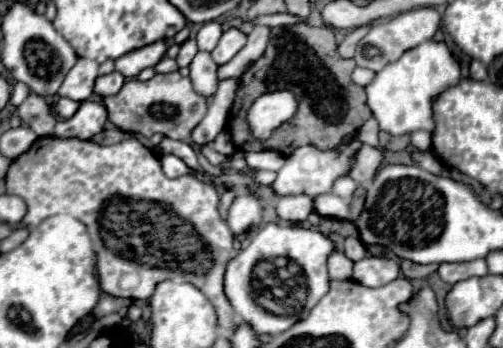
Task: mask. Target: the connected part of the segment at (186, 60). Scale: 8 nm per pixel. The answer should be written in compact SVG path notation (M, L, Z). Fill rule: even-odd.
M191 36L185 44L181 44L176 62L179 68L187 68L193 59L193 56L197 54L197 44L195 44L195 38Z

